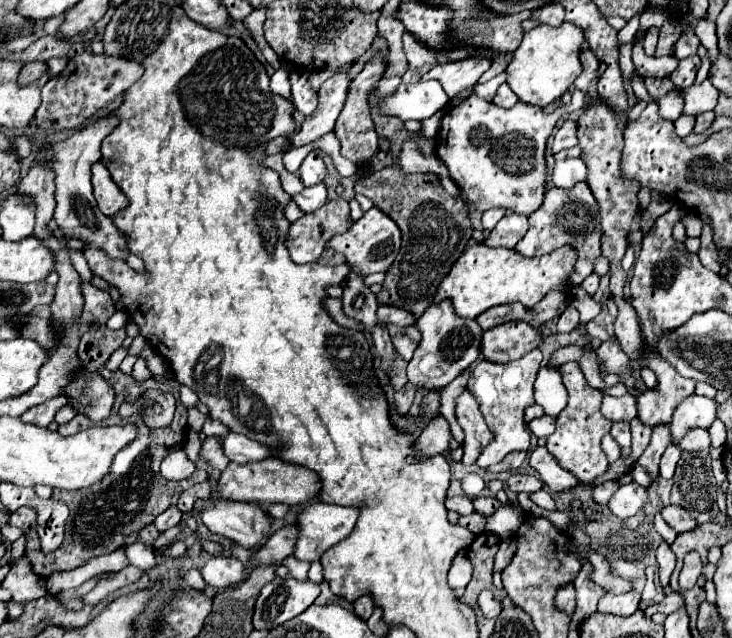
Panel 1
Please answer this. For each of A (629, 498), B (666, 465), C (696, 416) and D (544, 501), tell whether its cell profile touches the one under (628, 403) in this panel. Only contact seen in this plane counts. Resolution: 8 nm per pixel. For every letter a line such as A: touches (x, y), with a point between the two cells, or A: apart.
A: apart
B: apart
C: apart
D: apart

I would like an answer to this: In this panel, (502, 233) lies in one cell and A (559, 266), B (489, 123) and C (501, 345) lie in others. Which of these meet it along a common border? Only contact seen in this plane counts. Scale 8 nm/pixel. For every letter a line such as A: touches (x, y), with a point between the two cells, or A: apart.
A: touches (497, 247)
B: touches (517, 213)
C: apart

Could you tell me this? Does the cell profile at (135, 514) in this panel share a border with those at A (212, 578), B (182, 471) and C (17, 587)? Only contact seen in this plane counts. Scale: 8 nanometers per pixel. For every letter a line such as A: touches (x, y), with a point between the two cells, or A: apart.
A: apart
B: touches (162, 460)
C: touches (32, 568)

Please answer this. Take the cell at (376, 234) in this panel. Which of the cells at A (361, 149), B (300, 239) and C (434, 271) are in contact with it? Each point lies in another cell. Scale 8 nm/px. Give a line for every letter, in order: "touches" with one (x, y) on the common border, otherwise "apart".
A: apart
B: touches (339, 233)
C: touches (398, 229)

